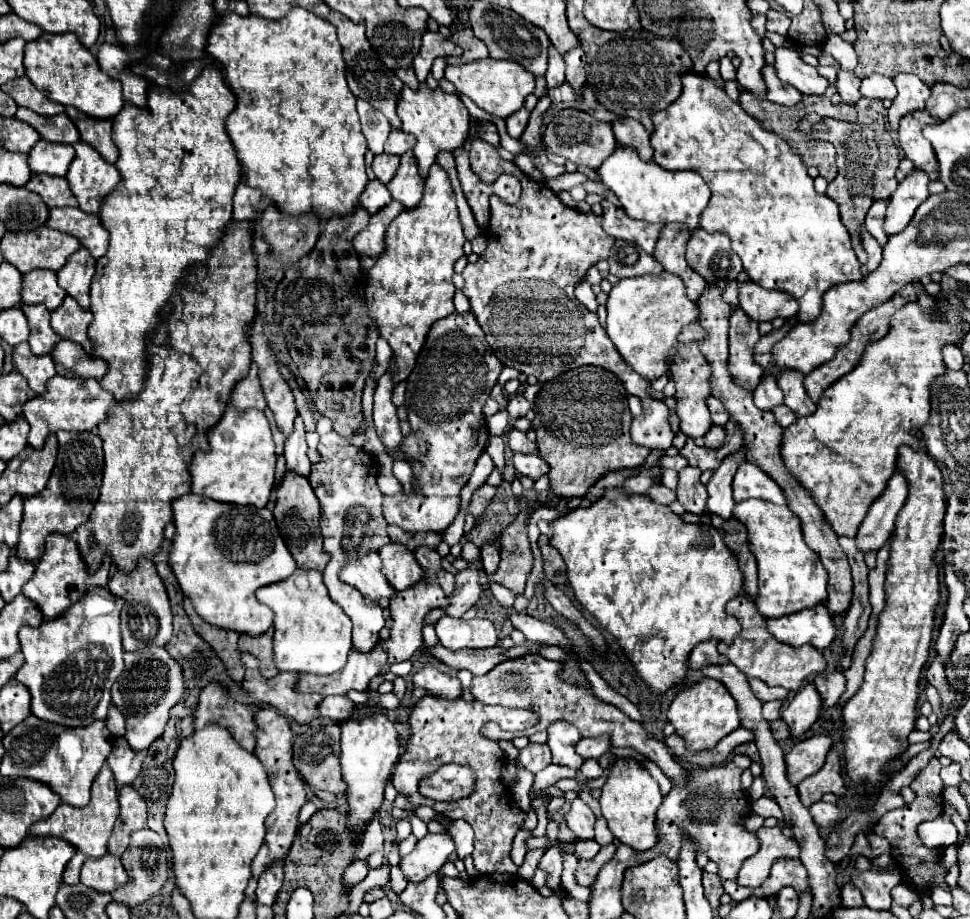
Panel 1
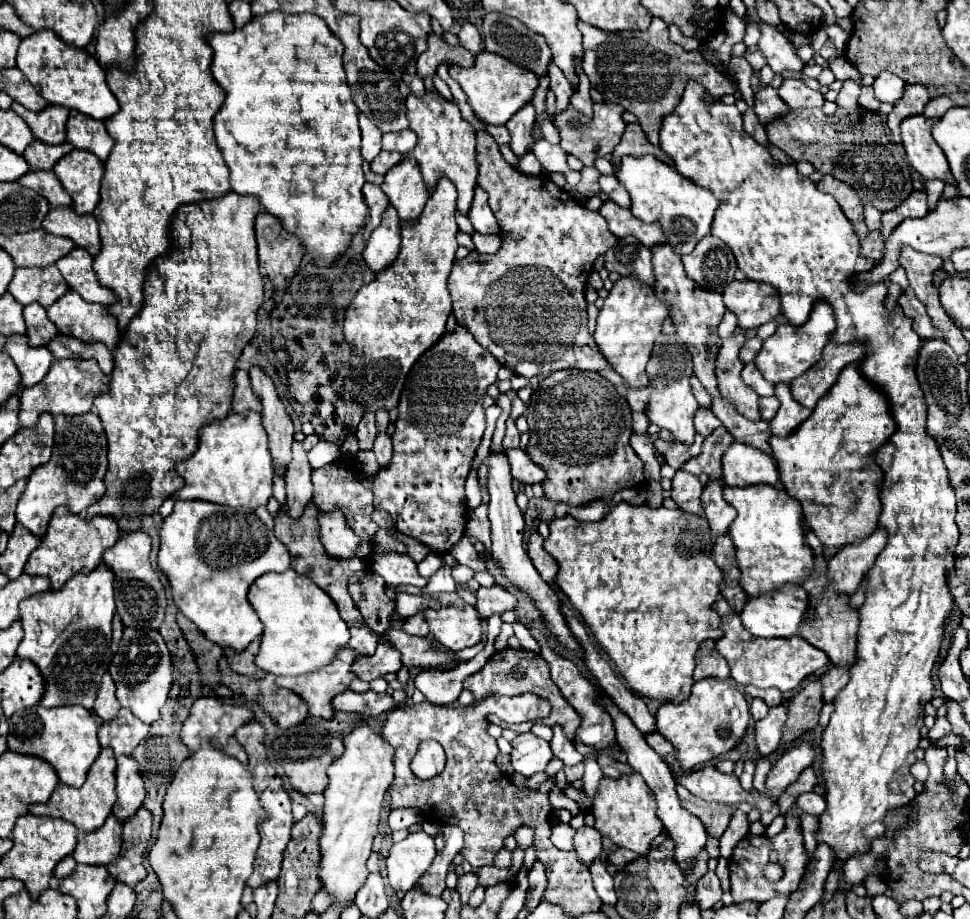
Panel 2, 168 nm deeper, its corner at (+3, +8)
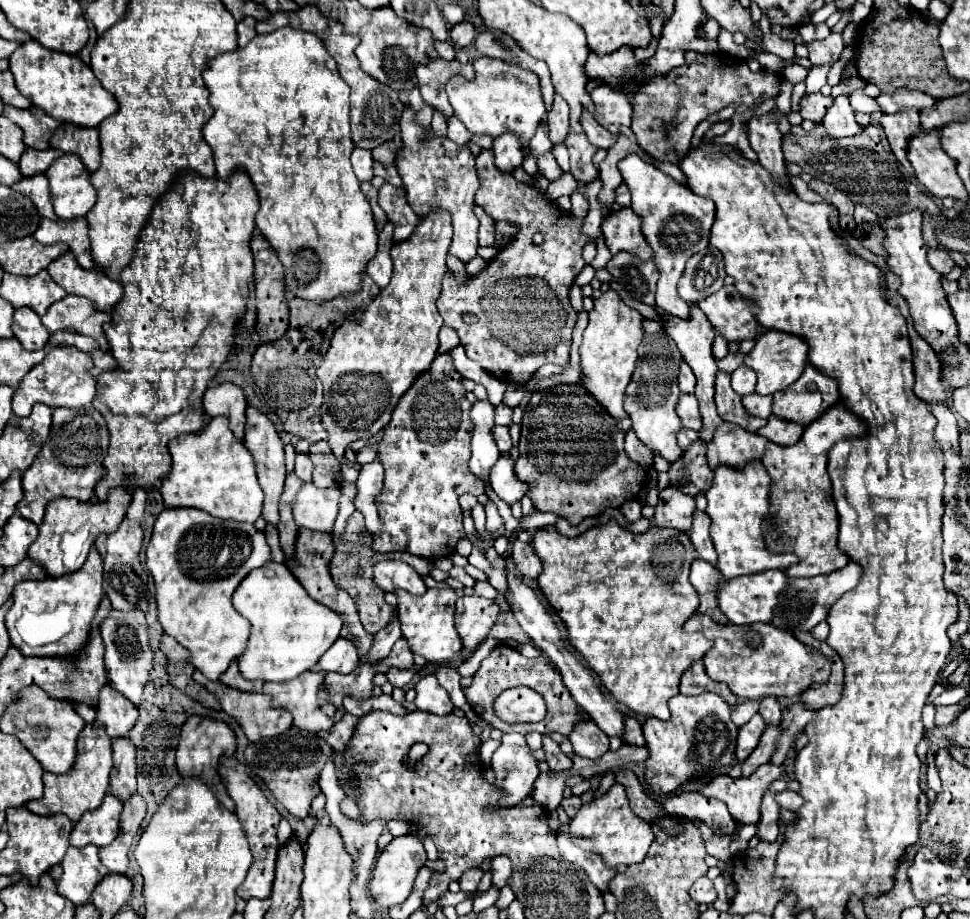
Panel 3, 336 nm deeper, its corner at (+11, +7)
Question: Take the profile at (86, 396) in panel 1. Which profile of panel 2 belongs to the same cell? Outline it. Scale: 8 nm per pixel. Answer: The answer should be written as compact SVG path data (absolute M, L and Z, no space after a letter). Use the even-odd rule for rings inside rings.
M68 358L68 360L56 360L52 364L52 370L48 372L48 378L40 382L40 386L22 388L20 398L20 424L26 428L36 426L38 416L42 412L50 412L54 416L58 414L84 414L90 412L92 402L98 394L108 390L108 376L100 372L96 360L84 360L84 358Z

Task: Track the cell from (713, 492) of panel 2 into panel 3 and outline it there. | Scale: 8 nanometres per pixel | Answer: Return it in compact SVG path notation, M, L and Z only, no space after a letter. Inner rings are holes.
M696 509L694 511L694 525L690 531L690 541L692 541L700 559L716 565L716 551L714 551L714 545L710 539L710 525L712 525L712 519L704 511Z

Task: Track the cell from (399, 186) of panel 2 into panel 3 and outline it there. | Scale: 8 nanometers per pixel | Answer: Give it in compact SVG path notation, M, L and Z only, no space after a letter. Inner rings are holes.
M384 183L378 191L378 205L386 211L388 221L394 223L394 241L398 243L398 241L408 239L412 235L414 227L418 225L420 217L408 205L404 189Z

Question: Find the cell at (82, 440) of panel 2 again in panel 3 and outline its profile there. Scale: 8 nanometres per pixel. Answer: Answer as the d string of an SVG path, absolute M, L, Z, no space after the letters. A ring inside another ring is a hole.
M92 407L82 409L56 409L52 413L50 437L44 443L42 451L36 455L34 463L22 475L24 499L16 505L16 513L24 519L40 525L44 509L52 499L72 497L78 501L90 501L98 479L104 475L102 461L108 449L108 429L104 417Z

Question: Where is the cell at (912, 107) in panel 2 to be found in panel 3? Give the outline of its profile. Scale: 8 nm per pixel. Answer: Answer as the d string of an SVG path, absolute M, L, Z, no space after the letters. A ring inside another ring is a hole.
M898 111L896 115L884 113L880 117L880 125L888 137L890 149L896 155L896 159L912 173L912 167L906 159L906 143L912 135L920 131L920 121L918 121L918 111Z

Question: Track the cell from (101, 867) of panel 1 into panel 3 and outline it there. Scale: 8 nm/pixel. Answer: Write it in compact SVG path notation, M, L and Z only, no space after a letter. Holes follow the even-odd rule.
M106 795L104 803L96 811L88 811L72 829L70 845L72 847L106 847L118 835L118 823L122 813L122 801L114 795Z

